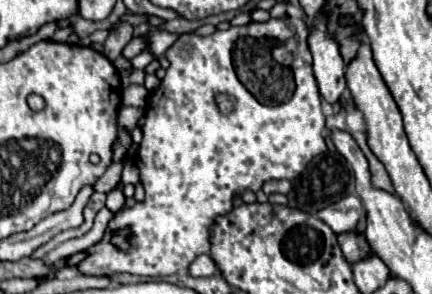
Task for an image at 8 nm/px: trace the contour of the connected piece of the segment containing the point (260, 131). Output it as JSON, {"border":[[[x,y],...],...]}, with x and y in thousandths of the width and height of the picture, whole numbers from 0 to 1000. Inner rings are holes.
{"border":[[[662,54],[662,61],[625,61],[620,75],[579,75],[569,88],[532,88],[528,102],[509,109],[500,102],[495,116],[486,122],[458,122],[449,109],[431,109],[431,116],[417,116],[412,136],[384,170],[384,197],[394,211],[394,231],[384,238],[384,259],[375,265],[375,293],[366,293],[352,320],[347,320],[347,340],[343,340],[343,367],[338,367],[338,415],[329,429],[329,483],[324,483],[324,510],[319,510],[319,531],[324,544],[315,551],[319,571],[324,571],[324,612],[333,626],[333,646],[338,646],[338,673],[333,687],[315,687],[310,701],[301,707],[282,707],[273,714],[259,748],[250,755],[245,769],[245,796],[241,810],[199,844],[194,850],[194,884],[185,884],[171,918],[181,918],[185,932],[194,939],[259,939],[259,932],[282,932],[282,925],[296,925],[296,932],[319,932],[319,939],[352,939],[352,946],[380,946],[380,939],[394,939],[394,932],[407,932],[412,918],[435,918],[435,905],[444,898],[444,884],[463,864],[481,864],[486,857],[486,776],[495,769],[500,741],[505,735],[519,735],[528,721],[537,721],[537,694],[542,694],[542,667],[560,667],[569,646],[579,653],[597,653],[606,639],[606,626],[616,612],[681,612],[708,565],[713,551],[755,517],[755,483],[750,483],[750,388],[745,388],[745,367],[741,367],[741,320],[736,320],[736,293],[731,293],[731,265],[722,252],[722,177],[718,177],[718,156],[713,156],[713,122],[718,122],[718,88],[708,75],[708,61],[676,61],[676,54]],[[505,313],[523,313],[532,327],[542,327],[546,340],[546,367],[532,381],[532,388],[509,388],[505,367],[500,367],[500,320]],[[296,776],[301,782],[301,803],[296,803],[296,844],[282,850],[273,844],[269,830],[259,830],[259,789],[278,789]]]}

